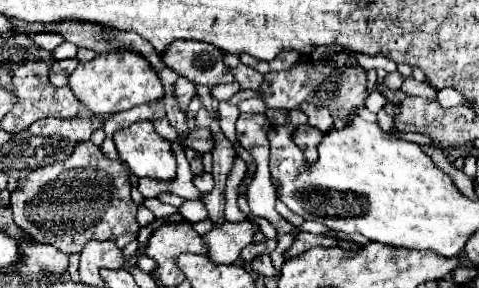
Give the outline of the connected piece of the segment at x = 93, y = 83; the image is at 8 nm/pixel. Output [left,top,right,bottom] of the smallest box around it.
[69,52,163,118]

